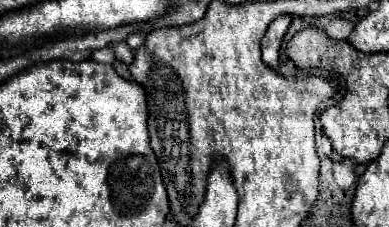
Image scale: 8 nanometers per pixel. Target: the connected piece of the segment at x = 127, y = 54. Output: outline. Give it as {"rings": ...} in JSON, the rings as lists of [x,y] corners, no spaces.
{"rings":[[[124,41],[112,43],[109,46],[114,51],[117,60],[122,61],[127,65],[130,65],[133,62],[133,52]]]}

